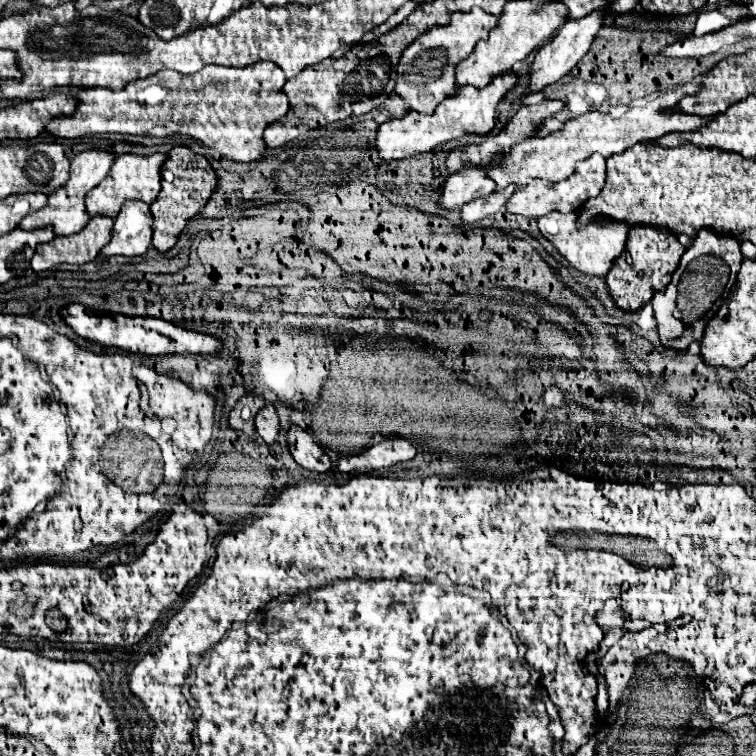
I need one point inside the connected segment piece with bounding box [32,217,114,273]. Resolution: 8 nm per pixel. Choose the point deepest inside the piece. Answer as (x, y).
(78, 249)

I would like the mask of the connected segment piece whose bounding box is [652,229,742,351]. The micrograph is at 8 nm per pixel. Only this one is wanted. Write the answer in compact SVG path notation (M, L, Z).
M702 229L692 245L682 255L680 267L674 281L652 299L652 309L656 317L656 329L660 345L664 349L684 351L692 341L700 341L706 327L706 313L728 297L728 291L736 283L740 271L742 253L740 243L730 235L718 235L710 229Z

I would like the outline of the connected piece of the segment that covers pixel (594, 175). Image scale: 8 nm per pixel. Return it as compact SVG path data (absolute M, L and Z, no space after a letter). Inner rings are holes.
M592 155L584 161L580 161L576 167L576 173L566 181L560 181L560 183L550 183L550 181L542 181L542 179L530 181L526 189L516 191L508 199L506 209L508 209L508 213L522 215L528 219L532 219L532 217L538 219L538 217L548 215L552 211L572 213L572 211L578 211L586 199L596 197L600 193L600 189L604 187L604 181L606 181L606 159L602 155Z

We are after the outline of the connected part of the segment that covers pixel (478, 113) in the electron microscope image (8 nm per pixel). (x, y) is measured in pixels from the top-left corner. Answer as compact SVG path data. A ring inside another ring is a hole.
M506 73L504 77L494 77L492 83L486 85L484 89L476 89L470 85L462 87L456 97L444 99L432 115L410 111L404 119L390 119L378 127L374 149L378 151L378 157L382 159L382 163L390 163L390 161L400 161L412 155L428 153L436 149L438 145L458 139L466 133L486 135L488 131L494 129L494 117L496 117L498 103L502 101L504 93L512 89L514 85L516 85L516 75Z

